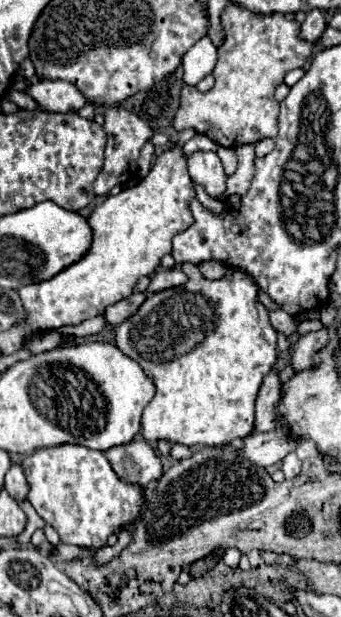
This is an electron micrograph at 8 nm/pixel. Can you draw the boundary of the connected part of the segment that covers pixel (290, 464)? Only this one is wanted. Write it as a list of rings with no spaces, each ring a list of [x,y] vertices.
[[[289,452],[289,454],[283,458],[283,462],[281,462],[281,470],[285,472],[287,478],[295,478],[295,476],[299,474],[299,470],[301,470],[301,460],[297,458],[295,452]]]

